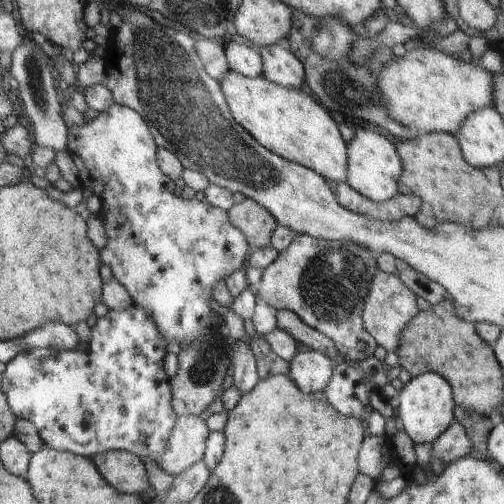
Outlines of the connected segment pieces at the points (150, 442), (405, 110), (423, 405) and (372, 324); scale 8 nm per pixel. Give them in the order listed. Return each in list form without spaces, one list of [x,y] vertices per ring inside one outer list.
[[[100,302],[96,306],[96,324],[90,328],[90,340],[75,350],[37,347],[24,351],[6,364],[2,389],[8,407],[18,418],[34,424],[43,444],[54,450],[94,459],[98,454],[122,451],[138,458],[150,458],[158,464],[177,420],[172,407],[172,384],[164,369],[168,340],[155,324],[148,310],[133,303],[126,310],[109,310]]]
[[[432,47],[416,48],[400,58],[394,56],[378,76],[378,88],[382,102],[386,100],[386,112],[390,118],[408,126],[414,133],[456,134],[462,122],[476,110],[492,106],[494,92],[493,74],[476,65],[465,62]]]
[[[428,372],[412,378],[399,396],[400,406],[396,409],[396,419],[414,445],[434,443],[455,421],[452,390],[448,382],[436,373]]]
[[[378,269],[378,272],[374,274],[372,284],[370,284],[368,298],[362,314],[364,328],[376,340],[378,346],[384,348],[386,353],[394,352],[400,344],[402,330],[418,312],[416,296],[400,281],[400,278]]]

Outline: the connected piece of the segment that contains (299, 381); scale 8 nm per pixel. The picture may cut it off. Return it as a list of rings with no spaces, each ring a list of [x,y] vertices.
[[[314,350],[297,352],[289,363],[289,378],[301,392],[323,392],[330,382],[336,361]]]

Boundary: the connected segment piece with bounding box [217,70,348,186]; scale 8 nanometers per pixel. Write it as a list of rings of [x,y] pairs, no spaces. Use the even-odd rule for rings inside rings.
[[[230,70],[217,82],[220,84],[234,121],[239,123],[248,134],[252,134],[252,138],[258,144],[285,160],[301,164],[316,174],[320,174],[333,186],[340,184],[340,182],[346,182],[348,146],[330,114],[324,110],[321,104],[308,96],[302,87],[282,88],[282,86],[276,86],[266,80],[263,75],[258,78],[248,78]]]

